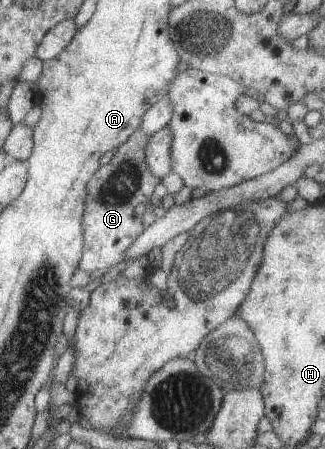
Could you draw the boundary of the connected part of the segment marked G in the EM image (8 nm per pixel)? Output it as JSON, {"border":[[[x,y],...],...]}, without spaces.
{"border":[[[139,127],[122,144],[108,164],[104,164],[90,178],[86,186],[86,209],[82,218],[84,249],[79,269],[91,273],[95,270],[107,272],[124,260],[124,252],[144,232],[142,216],[147,212],[146,204],[151,200],[156,186],[161,182],[146,165],[146,148],[151,136]]]}

